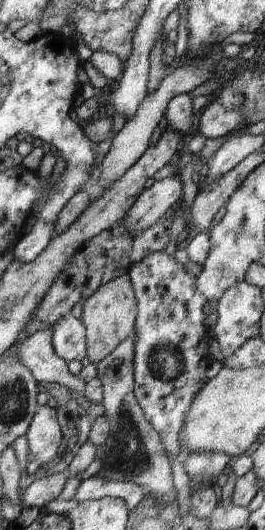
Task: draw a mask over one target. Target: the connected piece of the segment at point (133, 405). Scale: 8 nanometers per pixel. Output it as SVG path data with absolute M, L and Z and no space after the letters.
M133 332L97 365L99 380L103 386L104 416L109 422L109 438L104 442L102 466L97 475L105 482L135 482L141 486L143 494L155 496L157 502L165 507L175 502L176 489L164 444L151 422L145 418L134 395L134 350Z

